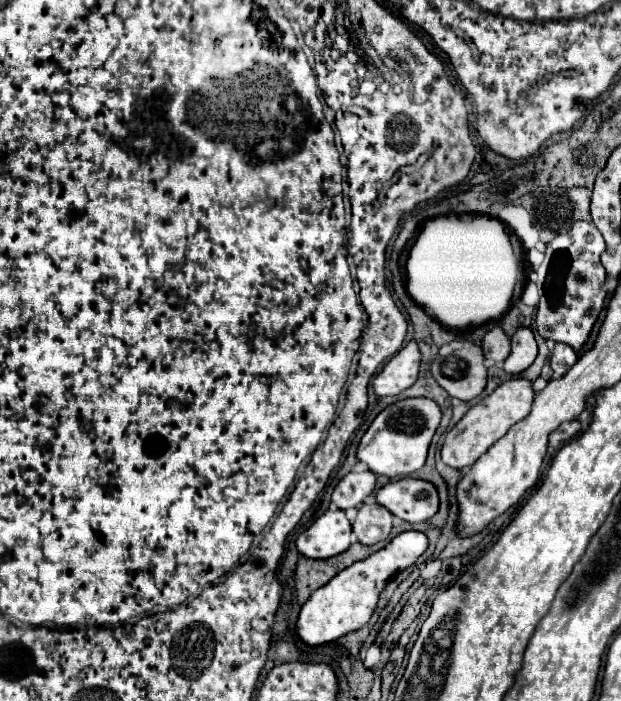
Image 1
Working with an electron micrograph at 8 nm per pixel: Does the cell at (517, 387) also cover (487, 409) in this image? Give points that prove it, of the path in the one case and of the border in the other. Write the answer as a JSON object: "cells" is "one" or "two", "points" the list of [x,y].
{"cells":"one","points":[[504,403]]}

